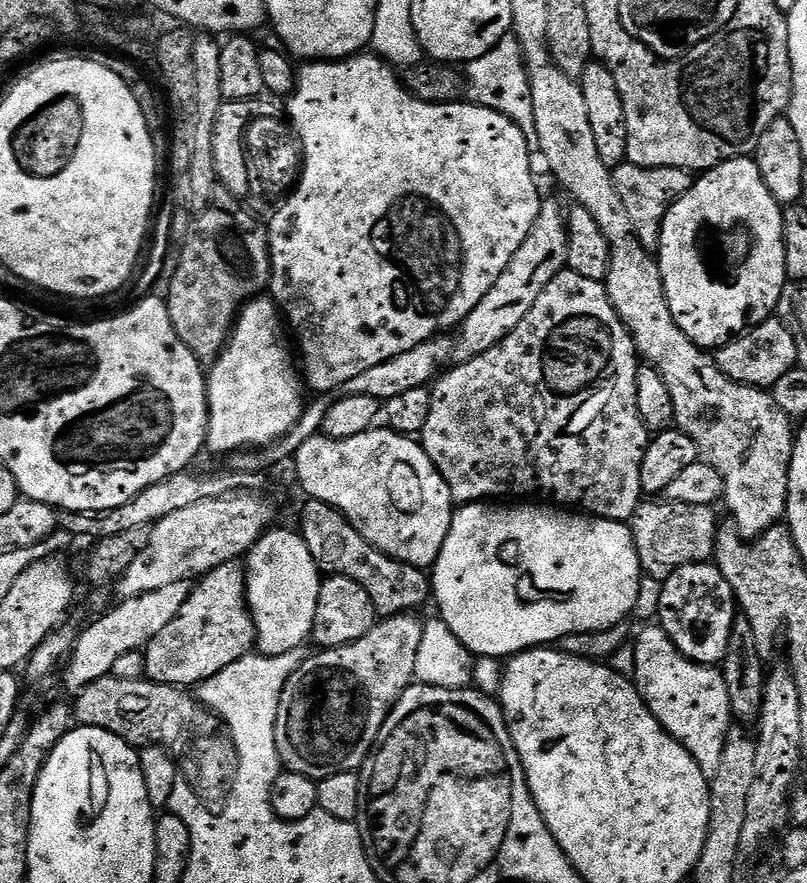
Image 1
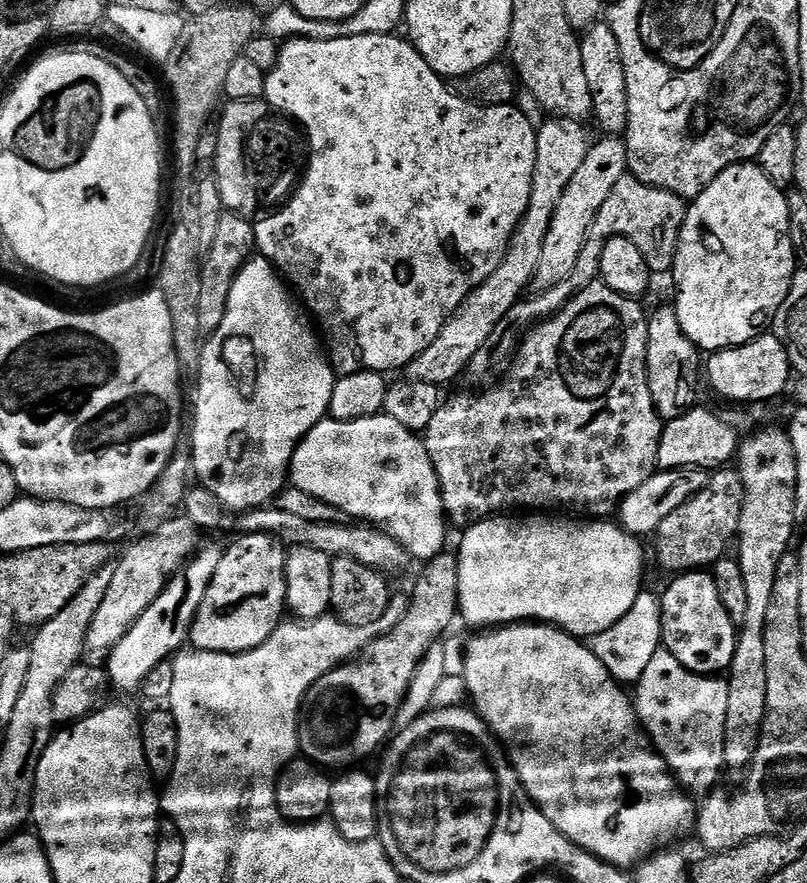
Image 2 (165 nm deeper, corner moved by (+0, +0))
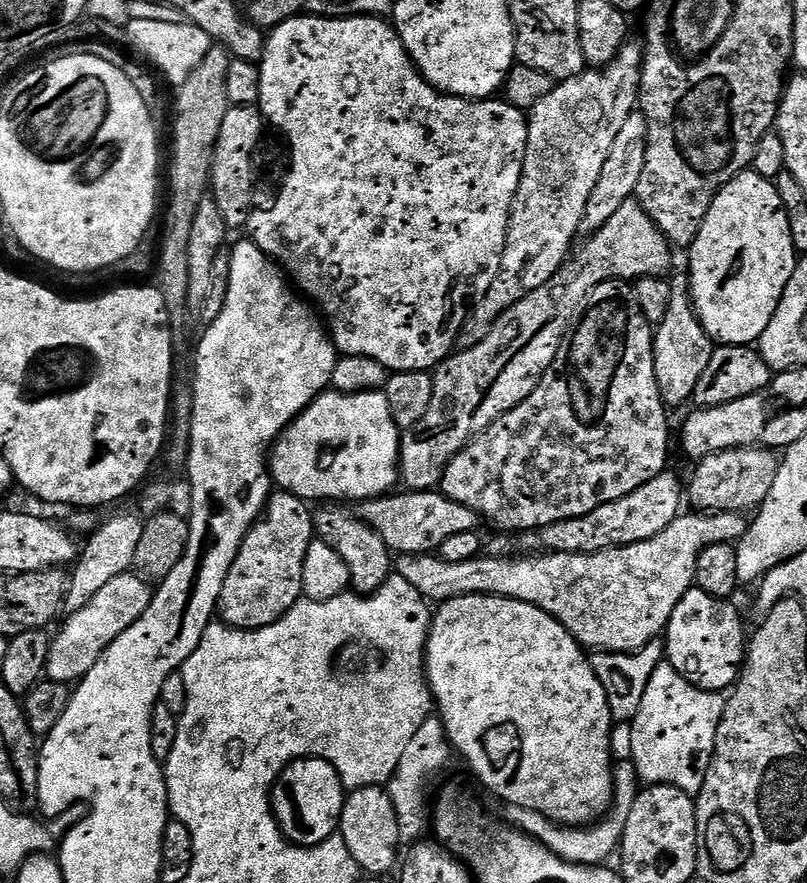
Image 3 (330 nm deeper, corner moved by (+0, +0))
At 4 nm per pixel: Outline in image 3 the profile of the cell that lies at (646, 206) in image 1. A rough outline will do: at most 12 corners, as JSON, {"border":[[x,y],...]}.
{"border":[[633,198],[432,372],[399,483],[431,492],[550,370],[588,295],[673,271]]}

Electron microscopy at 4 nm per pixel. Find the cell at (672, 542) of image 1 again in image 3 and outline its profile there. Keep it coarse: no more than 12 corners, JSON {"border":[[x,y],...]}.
{"border":[[769,449],[695,465],[686,496],[704,514],[751,513],[780,469]]}

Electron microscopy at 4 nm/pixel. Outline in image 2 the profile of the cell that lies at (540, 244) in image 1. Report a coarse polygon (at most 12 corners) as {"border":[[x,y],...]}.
{"border":[[600,138],[562,190],[535,283],[558,286],[628,172],[628,146]]}

